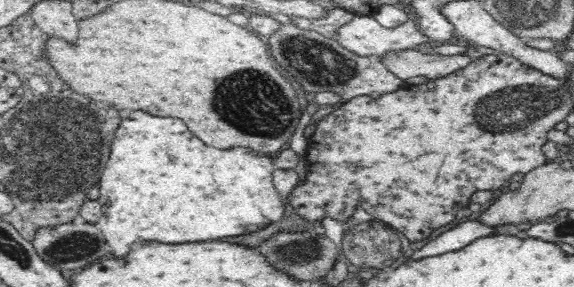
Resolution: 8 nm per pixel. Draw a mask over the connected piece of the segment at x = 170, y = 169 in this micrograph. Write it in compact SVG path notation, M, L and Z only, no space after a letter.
M133 111L121 121L115 133L111 157L99 181L101 197L98 202L101 204L103 221L97 226L101 227L100 232L105 235L111 251L117 257L127 255L131 243L145 239L161 243L197 243L255 231L283 216L283 201L279 199L280 192L274 179L276 169L273 154L239 145L215 149L189 135L179 119Z

